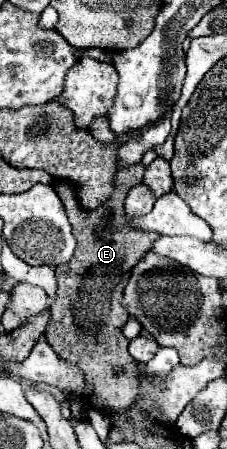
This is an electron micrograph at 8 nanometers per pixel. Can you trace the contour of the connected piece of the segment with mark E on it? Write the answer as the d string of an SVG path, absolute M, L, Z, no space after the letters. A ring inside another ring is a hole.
M136 164L116 172L110 200L92 212L80 208L76 192L68 182L54 182L54 190L64 202L78 244L74 258L56 268L58 296L50 306L52 322L48 324L44 336L46 340L50 338L50 346L60 360L76 364L76 368L80 368L86 376L86 390L82 392L82 398L86 398L84 408L128 408L138 396L136 362L128 354L128 340L122 336L122 326L130 318L130 314L122 308L122 292L130 280L132 268L154 246L158 234L138 232L126 224L124 198L132 186L142 182L144 170L146 168L142 164ZM114 366L124 366L124 372L116 374Z

